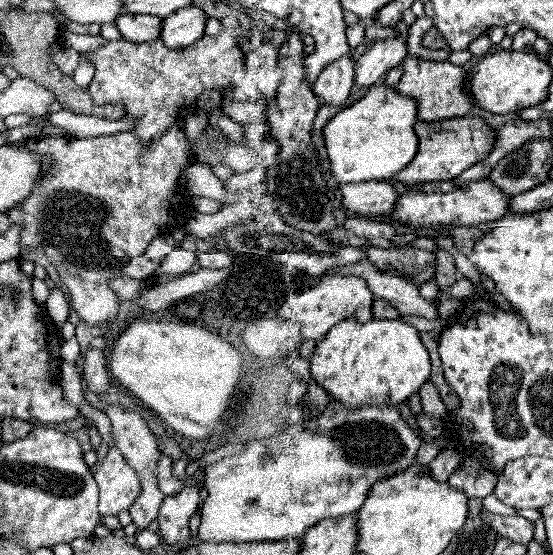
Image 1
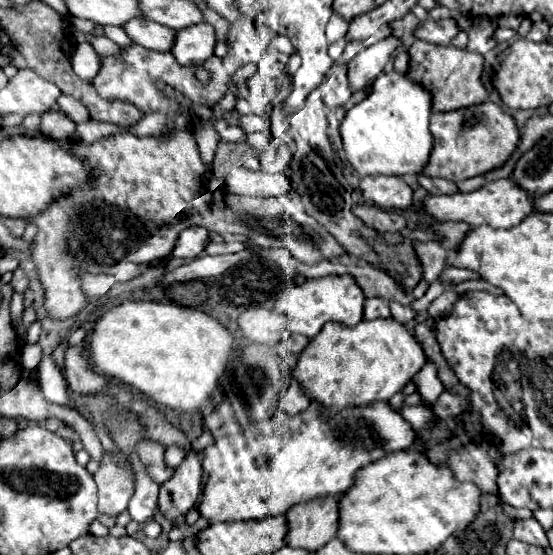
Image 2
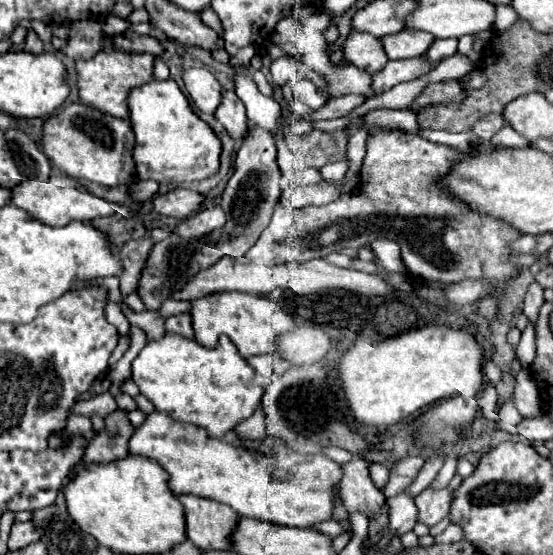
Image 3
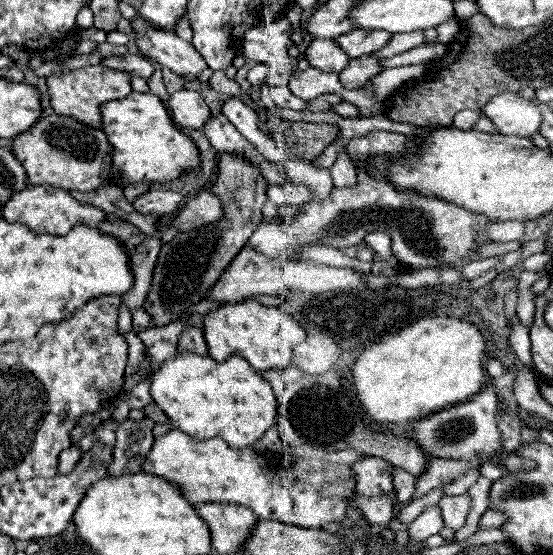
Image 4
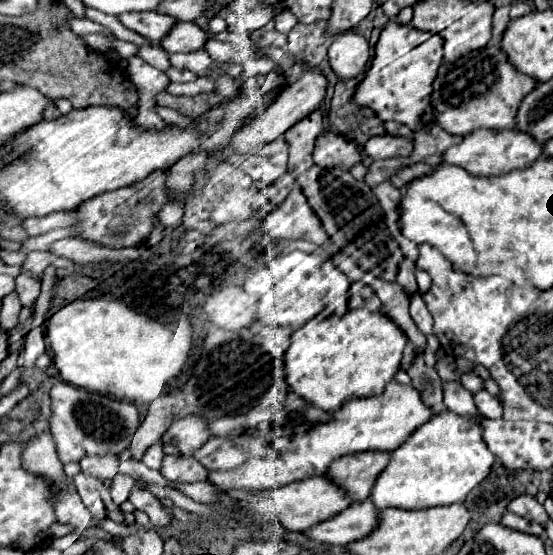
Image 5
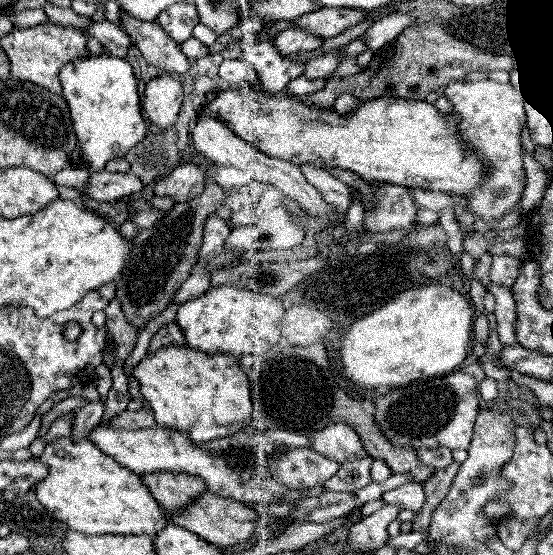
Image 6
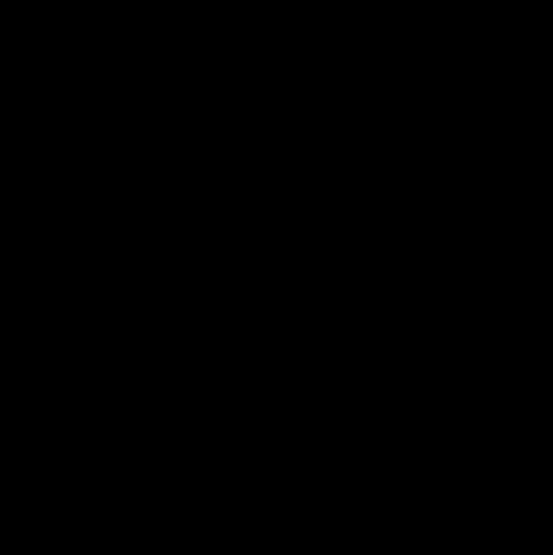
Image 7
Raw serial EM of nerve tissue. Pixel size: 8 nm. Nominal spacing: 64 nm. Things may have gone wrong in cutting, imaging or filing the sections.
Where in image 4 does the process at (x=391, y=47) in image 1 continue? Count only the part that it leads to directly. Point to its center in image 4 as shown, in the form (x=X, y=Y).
(x=190, y=111)

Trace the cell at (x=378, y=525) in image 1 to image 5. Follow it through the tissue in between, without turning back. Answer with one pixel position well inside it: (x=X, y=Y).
(x=440, y=464)

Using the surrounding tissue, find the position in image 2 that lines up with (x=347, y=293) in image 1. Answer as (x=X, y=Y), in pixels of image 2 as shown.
(x=341, y=290)

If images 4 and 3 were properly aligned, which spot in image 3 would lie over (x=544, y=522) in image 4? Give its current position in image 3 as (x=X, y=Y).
(x=514, y=526)

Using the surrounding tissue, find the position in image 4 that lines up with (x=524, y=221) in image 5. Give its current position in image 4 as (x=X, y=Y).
(x=13, y=276)

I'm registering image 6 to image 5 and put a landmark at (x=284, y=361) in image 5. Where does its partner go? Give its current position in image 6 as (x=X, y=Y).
(x=249, y=382)

